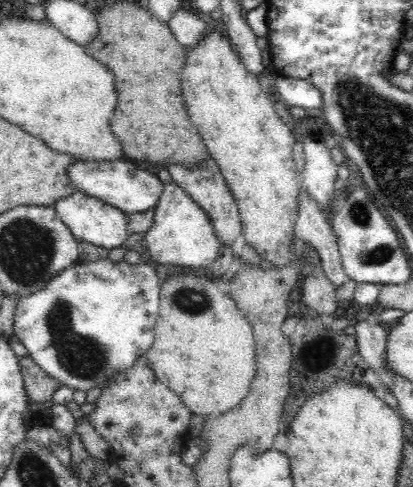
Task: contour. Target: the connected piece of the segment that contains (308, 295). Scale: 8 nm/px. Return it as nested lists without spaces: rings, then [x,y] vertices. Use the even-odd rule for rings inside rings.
[[[315,265],[307,271],[301,286],[301,296],[305,306],[316,314],[316,317],[332,319],[338,309],[336,288],[327,280],[321,265]]]

